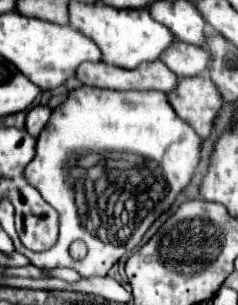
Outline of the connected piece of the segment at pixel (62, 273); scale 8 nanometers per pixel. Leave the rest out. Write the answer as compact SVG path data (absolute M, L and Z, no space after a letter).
M42 268L42 272L44 272L46 276L56 276L56 278L68 280L68 282L76 282L76 280L80 280L80 278L78 278L78 274L76 274L72 268L52 268L52 270Z

